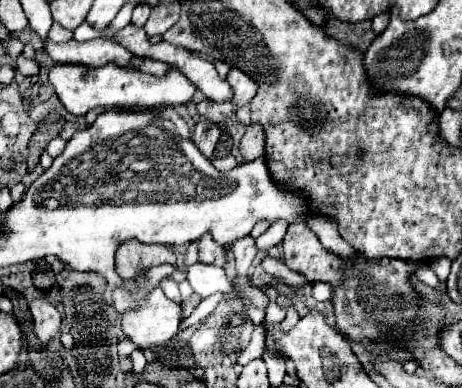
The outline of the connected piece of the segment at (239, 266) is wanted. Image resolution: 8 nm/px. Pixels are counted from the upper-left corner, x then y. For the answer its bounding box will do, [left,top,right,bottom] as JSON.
[230,235,256,273]

